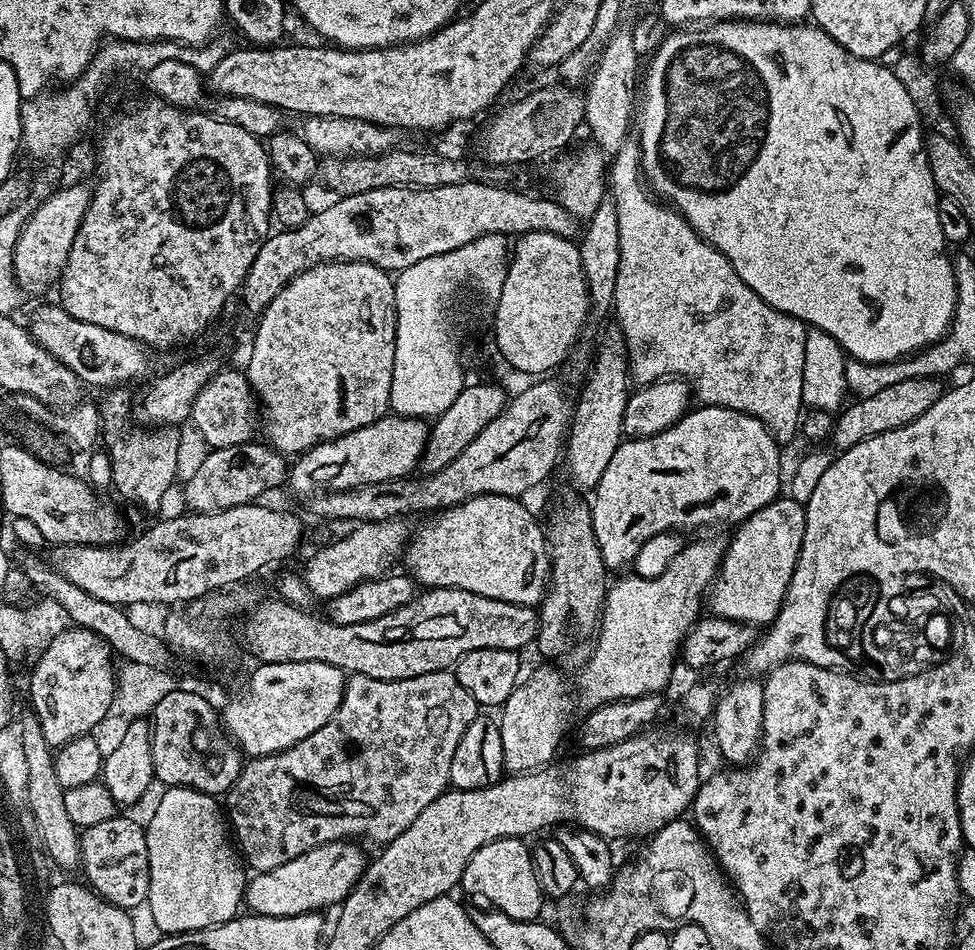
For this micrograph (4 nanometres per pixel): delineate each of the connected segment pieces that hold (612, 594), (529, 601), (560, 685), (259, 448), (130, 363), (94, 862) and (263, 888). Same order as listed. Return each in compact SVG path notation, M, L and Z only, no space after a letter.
M696 540L693 544L688 544L668 565L665 566L664 572L660 572L657 576L624 576L621 580L613 579L610 587L604 594L604 607L600 610L600 622L594 643L590 648L590 655L583 661L584 669L580 672L580 677L576 680L576 704L581 708L581 713L587 714L593 712L598 706L609 704L615 700L629 700L630 698L638 698L639 696L655 696L663 693L663 688L667 686L668 679L672 676L672 667L678 664L678 653L681 651L681 644L684 636L692 625L701 615L700 603L705 603L706 597L709 595L713 580L720 570L720 561L724 559L725 541L720 540Z
M486 494L429 515L425 519L428 521L417 532L415 529L411 533L402 553L402 564L409 568L405 569L412 579L425 589L457 588L470 594L482 594L482 598L494 598L511 604L539 605L552 575L552 562L545 529L524 502L514 496Z
M544 666L532 677L521 679L516 689L506 698L499 709L498 723L502 734L504 770L508 774L538 772L551 765L560 744L560 735L568 724L568 707L572 704L572 692L568 680L559 672L559 667Z
M249 442L238 446L211 449L208 457L192 472L184 484L184 500L192 512L221 512L234 506L251 504L275 488L284 488L290 460L267 442Z
M59 303L38 305L26 329L38 346L73 371L80 383L89 389L108 390L115 386L128 386L131 380L140 380L148 372L150 352L145 345L126 334L94 326L94 322L82 322L82 318L74 318L74 314L61 308Z
M117 814L80 832L80 868L92 891L114 906L136 910L148 898L150 861L147 858L145 829L128 814Z
M327 840L324 844L316 844L307 848L302 854L290 856L282 866L274 866L274 870L257 872L247 881L247 888L244 890L243 903L249 913L257 916L273 916L274 918L286 918L297 916L307 912L320 912L324 908L335 909L344 903L350 894L350 890L360 881L360 875L368 867L369 857L364 857L364 852L359 848L359 843L347 840Z

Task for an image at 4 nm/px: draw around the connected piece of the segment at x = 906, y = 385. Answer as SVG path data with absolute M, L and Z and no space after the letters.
M921 374L911 380L894 382L894 386L886 386L886 390L870 394L870 398L856 398L851 401L853 404L845 403L832 422L831 447L843 450L866 438L874 438L874 434L886 434L886 430L909 424L940 400L941 391L942 385L934 377Z

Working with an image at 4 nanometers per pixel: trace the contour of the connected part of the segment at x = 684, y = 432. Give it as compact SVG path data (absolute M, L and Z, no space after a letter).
M711 406L693 407L677 424L653 436L625 439L614 450L614 458L602 470L602 478L590 496L594 538L598 538L605 569L613 570L630 563L647 540L671 528L708 528L711 524L728 523L736 526L750 514L762 510L762 506L777 499L782 492L779 447L776 437L758 418Z

